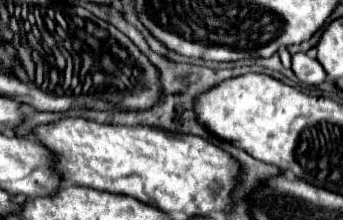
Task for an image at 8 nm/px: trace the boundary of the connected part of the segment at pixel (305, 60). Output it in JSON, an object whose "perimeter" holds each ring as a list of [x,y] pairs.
{"perimeter":[[[298,52],[292,56],[292,70],[298,76],[298,80],[312,84],[312,86],[322,84],[326,78],[322,64],[316,58],[310,58],[306,52]]]}

